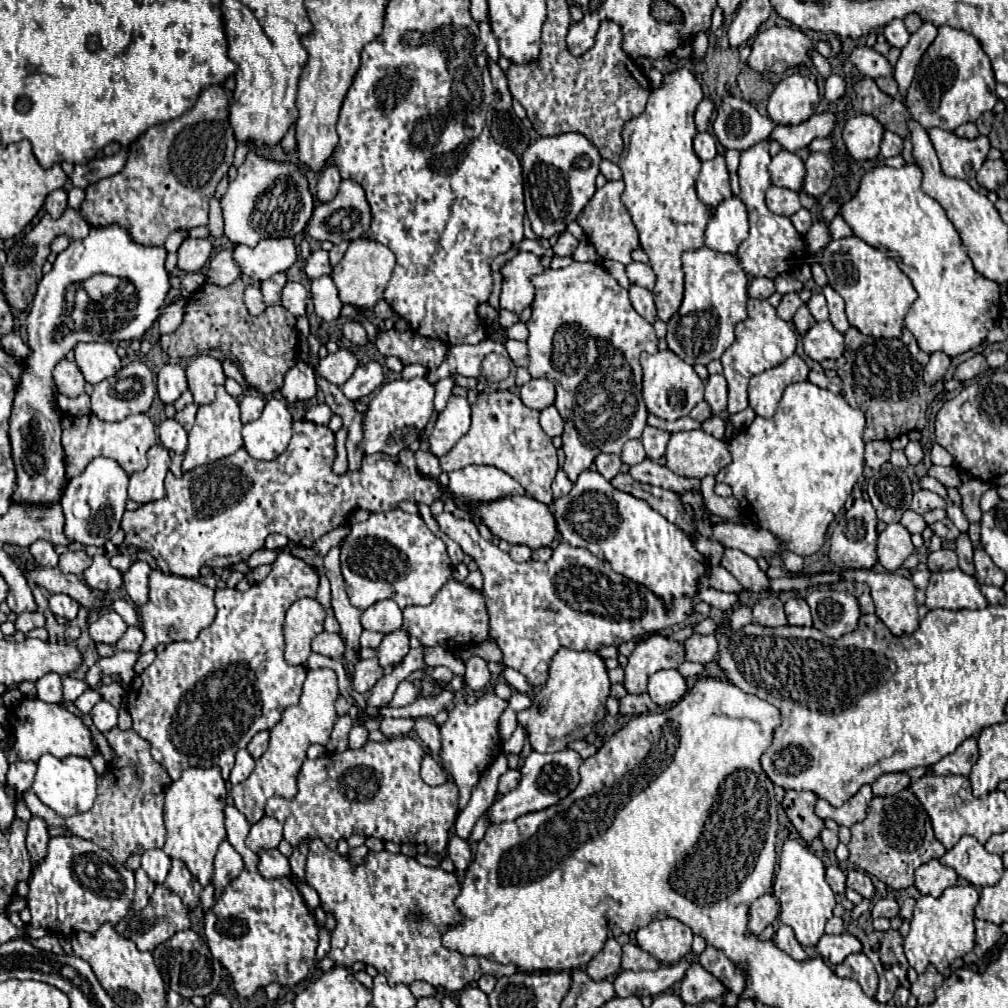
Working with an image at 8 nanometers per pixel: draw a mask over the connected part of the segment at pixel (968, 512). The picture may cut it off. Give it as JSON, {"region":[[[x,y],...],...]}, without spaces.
{"region":[[[969,480],[959,486],[959,494],[963,498],[963,514],[967,516],[969,522],[981,522],[981,510],[979,510],[979,498],[983,492],[989,490],[989,484],[979,482],[979,480]]]}

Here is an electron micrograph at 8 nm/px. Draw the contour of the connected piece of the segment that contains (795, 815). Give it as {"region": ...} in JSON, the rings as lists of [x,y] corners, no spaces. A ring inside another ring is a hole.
{"region":[[[787,790],[783,800],[785,814],[789,816],[791,824],[797,828],[797,832],[807,844],[811,844],[825,826],[823,820],[813,812],[815,802],[817,796],[813,792],[795,792],[795,790]]]}

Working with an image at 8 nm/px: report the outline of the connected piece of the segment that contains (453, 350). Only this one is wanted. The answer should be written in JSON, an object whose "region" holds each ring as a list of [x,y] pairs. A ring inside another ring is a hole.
{"region":[[[483,340],[481,344],[459,344],[459,346],[451,346],[445,358],[445,364],[441,364],[435,370],[428,370],[426,379],[435,384],[437,381],[451,374],[461,374],[461,376],[473,376],[481,380],[481,360],[491,354],[503,354],[507,356],[505,344],[503,342],[495,342],[495,340]]]}

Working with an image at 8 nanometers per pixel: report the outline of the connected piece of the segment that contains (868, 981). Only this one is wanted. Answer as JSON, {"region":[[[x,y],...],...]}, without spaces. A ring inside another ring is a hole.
{"region":[[[863,952],[849,954],[841,964],[837,964],[835,972],[837,972],[837,976],[857,980],[861,984],[863,992],[869,998],[875,998],[875,994],[877,994],[877,972],[875,972],[871,960]]]}

